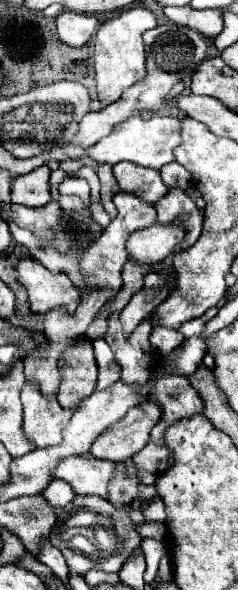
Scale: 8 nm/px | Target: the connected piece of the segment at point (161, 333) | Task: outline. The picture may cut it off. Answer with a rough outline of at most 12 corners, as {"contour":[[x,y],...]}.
{"contour":[[155,327],[151,347],[167,355],[183,343],[175,329]]}

